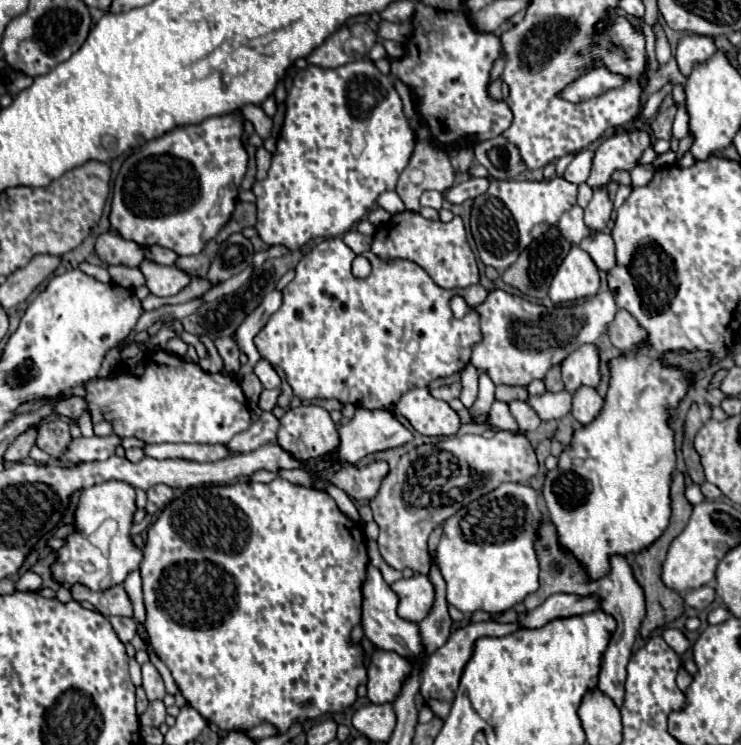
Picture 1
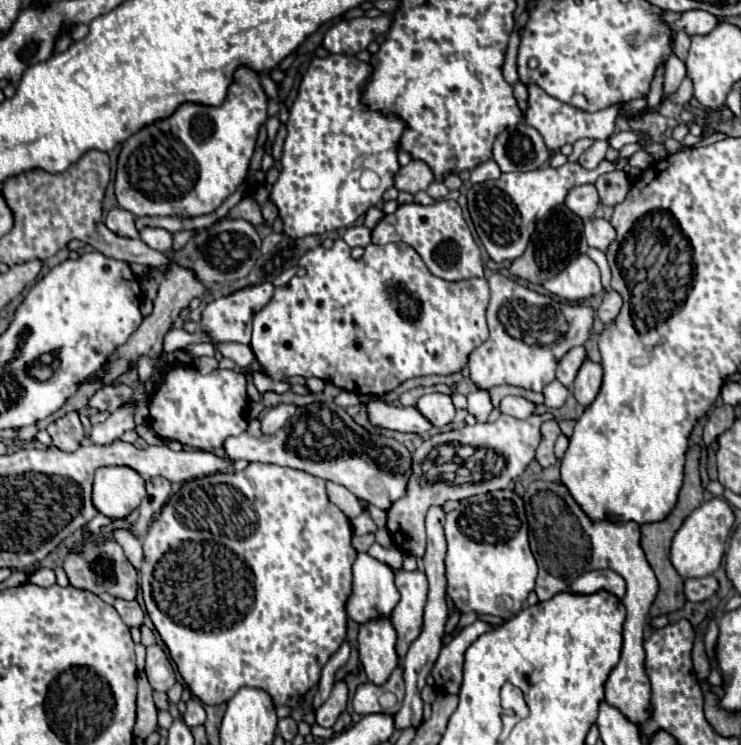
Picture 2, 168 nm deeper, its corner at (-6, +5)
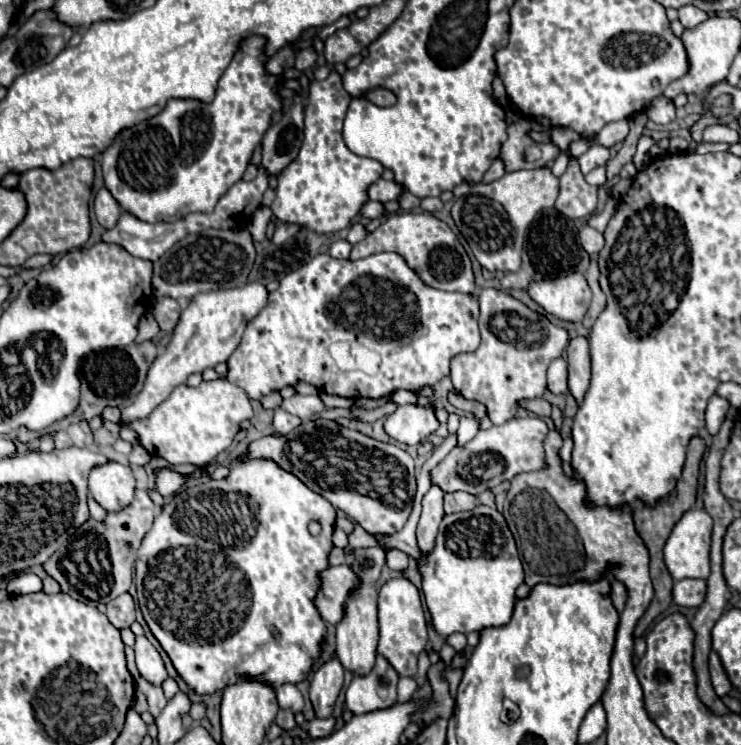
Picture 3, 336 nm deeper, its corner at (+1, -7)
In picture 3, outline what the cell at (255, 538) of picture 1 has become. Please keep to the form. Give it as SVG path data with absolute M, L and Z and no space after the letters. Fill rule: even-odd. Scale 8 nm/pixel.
M251 458L235 468L231 468L229 476L223 480L207 480L193 486L187 486L183 492L179 492L169 504L163 506L161 514L155 518L153 528L147 532L141 544L141 554L137 552L137 600L139 608L155 634L155 638L161 642L169 658L173 660L173 666L181 674L181 678L197 692L197 694L213 694L215 690L223 690L225 686L237 682L241 676L251 676L257 680L263 680L271 686L281 686L285 682L297 684L303 678L307 678L313 660L319 656L321 642L325 636L325 624L315 612L315 604L311 604L311 592L315 592L315 572L321 572L329 566L327 556L333 546L331 534L335 526L335 508L331 502L323 500L317 492L311 492L295 474L283 470L279 464L267 458ZM313 518L323 518L323 532L319 536L311 536L307 526Z

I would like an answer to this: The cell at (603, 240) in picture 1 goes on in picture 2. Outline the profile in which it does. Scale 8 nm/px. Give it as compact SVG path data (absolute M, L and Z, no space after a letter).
M592 218L584 224L584 236L588 240L590 248L598 248L602 252L608 250L608 246L616 240L614 226L602 218Z

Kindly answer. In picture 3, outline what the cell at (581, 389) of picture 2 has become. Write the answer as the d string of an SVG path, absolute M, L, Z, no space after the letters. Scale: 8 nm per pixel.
M585 336L571 338L567 344L567 364L569 364L569 390L575 400L581 404L591 378L591 360L589 360L589 342Z

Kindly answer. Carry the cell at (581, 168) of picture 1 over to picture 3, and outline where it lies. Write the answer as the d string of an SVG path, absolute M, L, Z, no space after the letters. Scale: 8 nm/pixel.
M591 146L583 156L577 158L577 162L581 166L581 172L587 174L587 172L591 172L597 166L605 166L609 156L611 154L609 154L609 150L605 146Z

